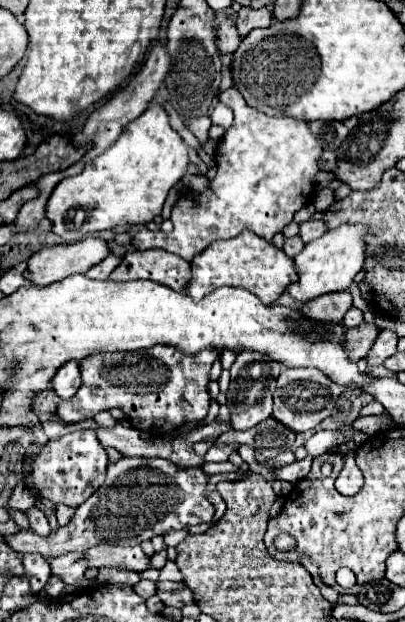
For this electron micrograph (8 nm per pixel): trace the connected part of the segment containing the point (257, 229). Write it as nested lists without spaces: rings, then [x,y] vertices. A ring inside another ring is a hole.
[[[235,87],[219,93],[219,101],[233,109],[235,121],[217,143],[215,179],[211,179],[207,191],[179,197],[171,211],[171,233],[145,231],[145,225],[133,225],[129,235],[135,249],[157,247],[191,261],[215,239],[231,239],[243,229],[271,241],[293,221],[293,213],[301,209],[313,193],[313,179],[319,173],[317,159],[323,149],[305,121],[269,117],[249,107]]]

